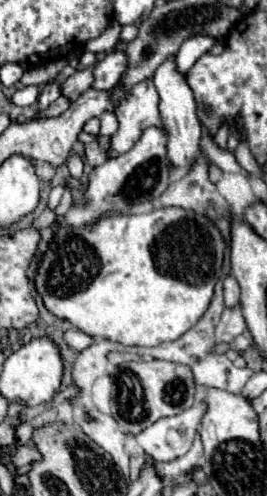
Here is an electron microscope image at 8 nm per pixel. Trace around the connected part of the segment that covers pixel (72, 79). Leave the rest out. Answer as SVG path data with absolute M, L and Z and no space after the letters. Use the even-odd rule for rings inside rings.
M80 67L80 69L74 71L74 75L70 75L70 77L66 79L62 91L64 91L66 99L76 101L76 99L90 87L92 81L94 81L94 77L92 77L92 69L90 69L90 67Z

